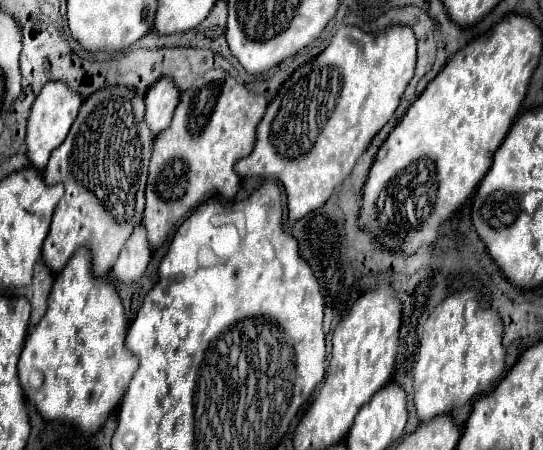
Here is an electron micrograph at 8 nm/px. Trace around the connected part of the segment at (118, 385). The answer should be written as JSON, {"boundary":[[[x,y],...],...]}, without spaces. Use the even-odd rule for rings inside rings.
{"boundary":[[[79,248],[63,272],[57,274],[49,294],[49,308],[35,330],[27,336],[19,357],[19,382],[27,400],[35,402],[45,420],[65,420],[79,426],[81,434],[97,434],[107,422],[109,414],[119,406],[129,380],[139,368],[139,360],[125,348],[127,320],[121,298],[115,286],[91,274],[91,256],[87,248]]]}

